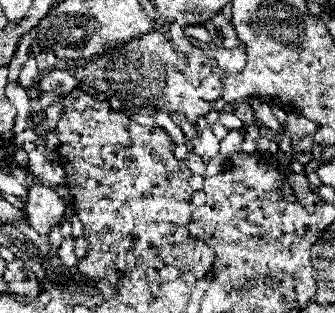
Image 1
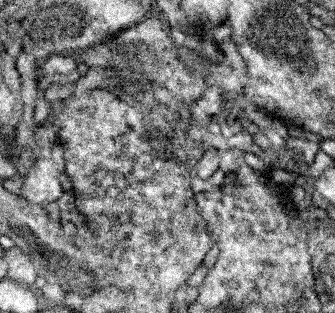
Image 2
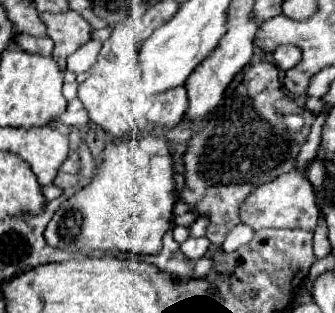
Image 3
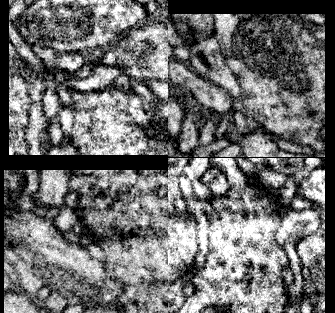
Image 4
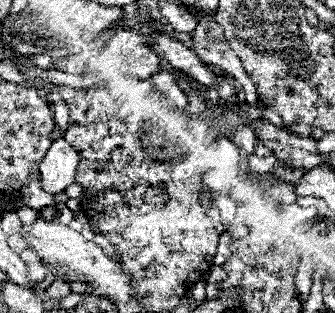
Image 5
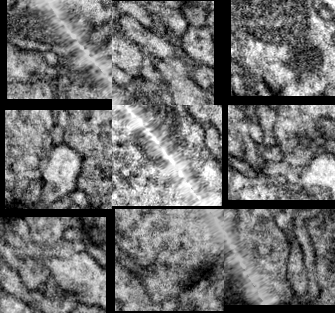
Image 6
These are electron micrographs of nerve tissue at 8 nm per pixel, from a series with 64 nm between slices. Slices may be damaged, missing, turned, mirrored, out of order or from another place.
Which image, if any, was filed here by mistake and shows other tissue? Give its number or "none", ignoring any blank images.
3

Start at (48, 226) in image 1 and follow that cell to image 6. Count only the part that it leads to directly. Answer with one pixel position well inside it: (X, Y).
(61, 168)

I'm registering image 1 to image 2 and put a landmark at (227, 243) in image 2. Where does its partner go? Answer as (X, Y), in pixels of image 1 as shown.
(225, 229)

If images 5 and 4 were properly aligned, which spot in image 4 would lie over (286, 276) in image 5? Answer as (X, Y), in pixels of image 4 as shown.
(271, 273)

